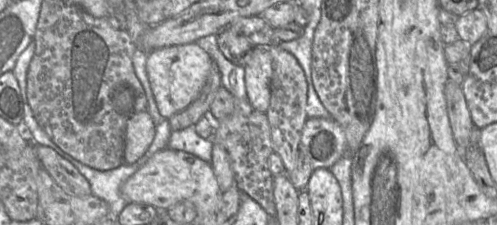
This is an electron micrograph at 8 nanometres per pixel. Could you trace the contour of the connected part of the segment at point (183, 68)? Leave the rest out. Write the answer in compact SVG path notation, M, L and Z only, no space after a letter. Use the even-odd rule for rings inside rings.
M196 43L153 49L147 54L146 70L160 114L164 119L182 111L200 94L213 66L211 56Z

